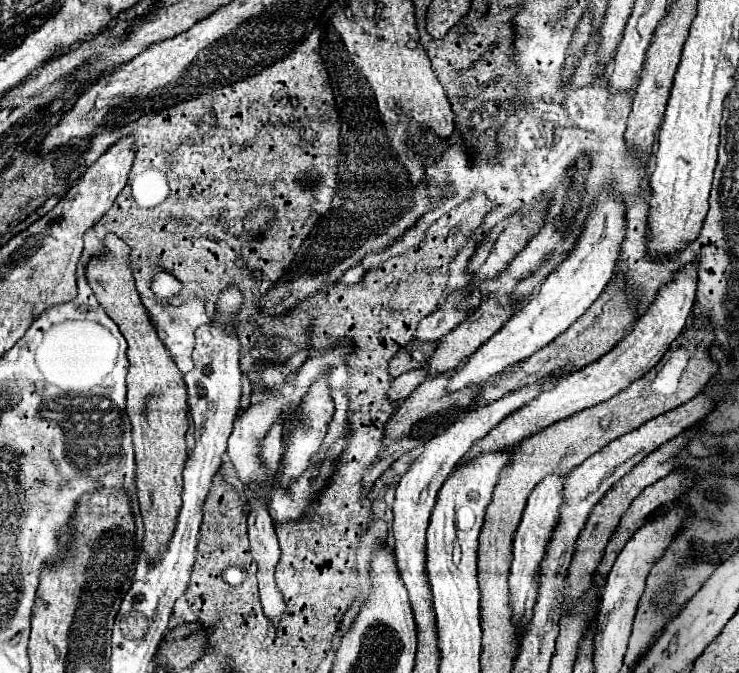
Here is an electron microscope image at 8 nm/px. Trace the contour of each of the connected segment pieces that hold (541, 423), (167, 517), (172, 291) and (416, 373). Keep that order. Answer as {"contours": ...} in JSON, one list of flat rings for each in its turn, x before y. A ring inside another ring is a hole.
{"contours":[[[691,261,691,263,685,263,671,277,671,281,667,281,657,291,655,301,635,321,631,333,625,335,625,339,621,339,613,347,611,353,603,355,603,359,597,359,597,363,589,363,587,367,561,379,559,383,555,383,553,389,543,391,537,399,533,399,525,407,521,407,519,411,515,411,513,415,503,419,491,433,487,433,483,439,479,439,471,447,471,451,465,455,467,461,473,455,479,455,479,451,503,451,503,447,511,447,511,445,519,443,519,439,523,441,523,439,535,435,537,431,545,429,547,425,573,415,575,411,581,411,595,403,601,403,603,399,607,401,609,397,617,395,617,391,623,391,631,381,645,375,655,363,659,363,663,353,669,349,671,341,683,331,687,317,691,313,691,307,695,303,695,291,697,291,697,261]],[[107,233,103,239,103,251,93,255,85,263,87,281,107,311,107,315,119,325,129,349,129,373,127,373,127,415,133,425,133,445,137,463,137,497,145,523,145,551,149,561,155,561,173,535,181,493,183,493,183,467,187,461,187,387,181,371,173,363,169,351,161,343,151,325,141,297,135,289,131,271,129,247,115,235]],[[155,269,153,277,151,277,151,291,155,291,155,295,163,297,175,297,179,295,183,289,183,283,179,279,175,279,175,275,171,275,167,269]],[[427,367,411,369,411,371,407,371,407,373,399,375,399,377,395,377,393,383,391,383,391,391,387,393,389,399,393,399,393,401,401,401,401,399,409,397,409,395,411,395,411,393,413,393,413,391,415,391,427,377,429,377]]]}

